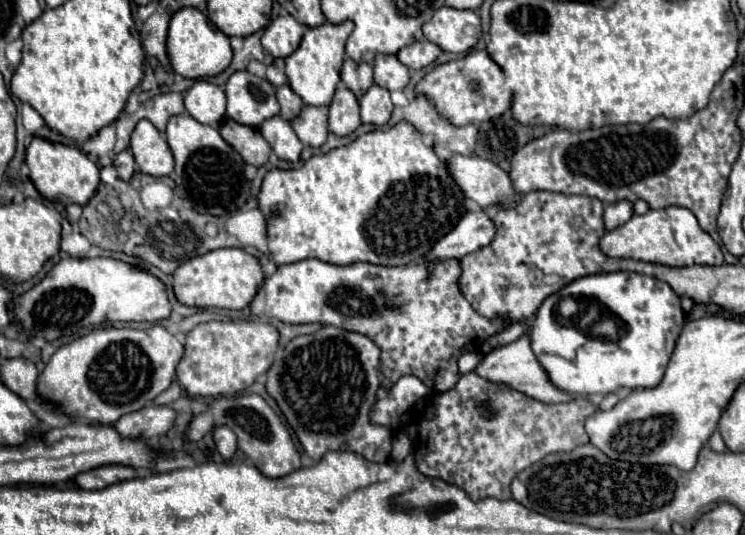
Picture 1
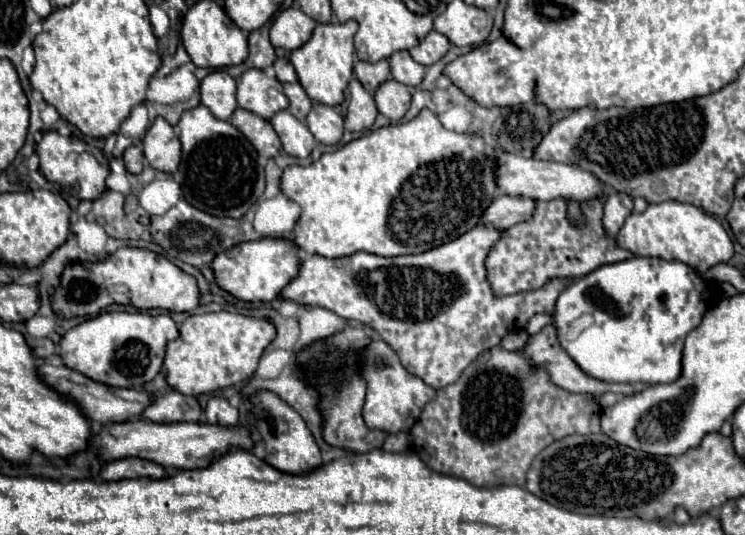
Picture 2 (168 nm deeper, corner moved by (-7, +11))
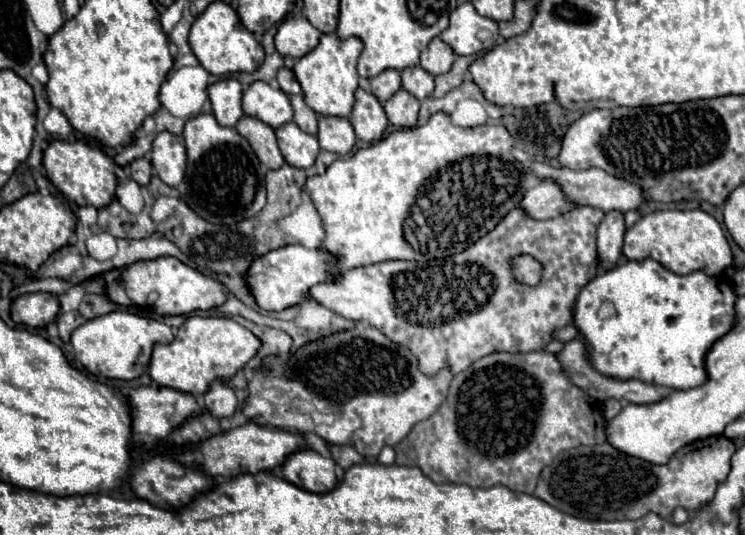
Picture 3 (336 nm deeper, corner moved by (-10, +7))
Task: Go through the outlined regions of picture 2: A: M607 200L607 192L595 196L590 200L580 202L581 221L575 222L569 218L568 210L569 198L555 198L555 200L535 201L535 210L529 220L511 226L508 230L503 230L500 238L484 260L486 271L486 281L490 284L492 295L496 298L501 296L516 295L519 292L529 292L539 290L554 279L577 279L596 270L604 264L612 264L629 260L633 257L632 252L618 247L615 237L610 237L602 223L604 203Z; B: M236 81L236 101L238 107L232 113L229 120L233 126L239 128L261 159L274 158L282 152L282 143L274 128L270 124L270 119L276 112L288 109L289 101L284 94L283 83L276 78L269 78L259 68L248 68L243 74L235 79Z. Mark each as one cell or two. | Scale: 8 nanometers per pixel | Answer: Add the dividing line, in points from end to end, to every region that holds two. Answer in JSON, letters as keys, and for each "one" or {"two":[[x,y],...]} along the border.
{"A":"one","B":{"two":[[238,107],[243,107],[269,121]]}}

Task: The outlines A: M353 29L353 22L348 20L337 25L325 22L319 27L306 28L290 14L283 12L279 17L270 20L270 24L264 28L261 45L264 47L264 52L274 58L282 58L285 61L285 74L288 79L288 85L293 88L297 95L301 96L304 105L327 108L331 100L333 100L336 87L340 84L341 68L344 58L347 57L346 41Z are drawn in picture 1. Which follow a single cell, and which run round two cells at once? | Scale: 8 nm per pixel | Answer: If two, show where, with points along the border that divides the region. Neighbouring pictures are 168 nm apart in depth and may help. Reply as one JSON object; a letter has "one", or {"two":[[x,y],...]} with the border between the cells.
{"A":{"two":[[306,28],[298,47],[284,60]]}}

